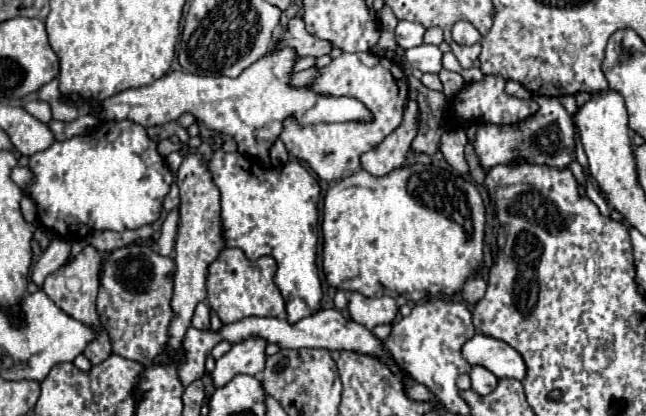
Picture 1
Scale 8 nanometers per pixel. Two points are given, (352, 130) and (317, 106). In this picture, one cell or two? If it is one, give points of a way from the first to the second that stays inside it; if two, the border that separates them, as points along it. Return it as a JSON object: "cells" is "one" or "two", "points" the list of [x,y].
{"cells":"two","points":[[292,116],[295,116],[296,120],[303,125],[319,124],[322,122],[370,121],[372,115],[367,107]]}

